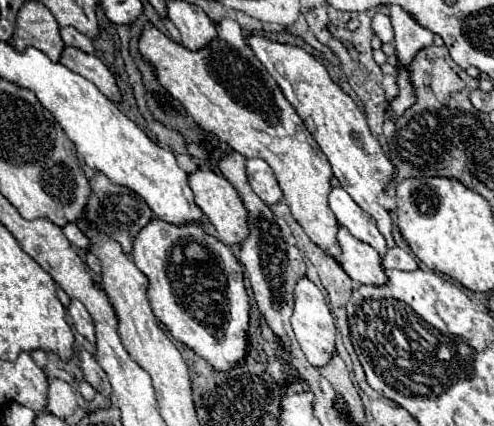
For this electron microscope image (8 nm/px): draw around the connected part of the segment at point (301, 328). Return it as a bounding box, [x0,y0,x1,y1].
[292,278,336,366]

